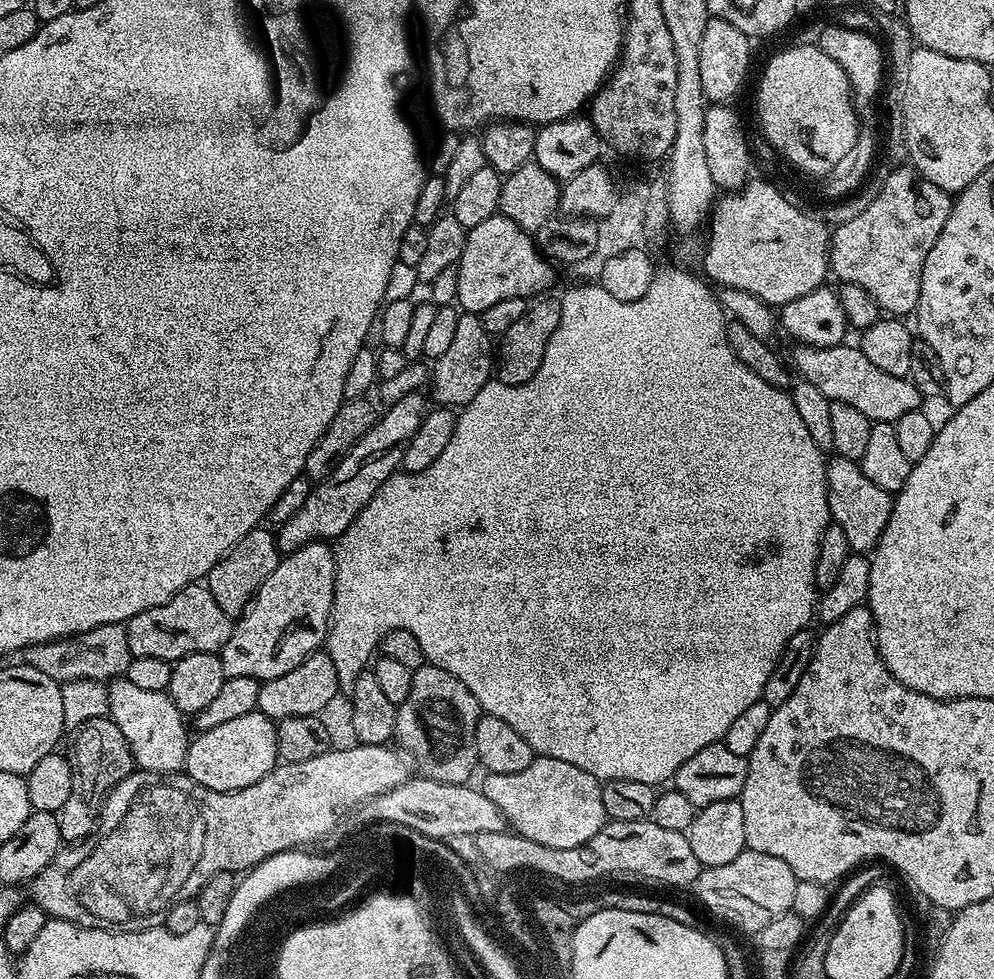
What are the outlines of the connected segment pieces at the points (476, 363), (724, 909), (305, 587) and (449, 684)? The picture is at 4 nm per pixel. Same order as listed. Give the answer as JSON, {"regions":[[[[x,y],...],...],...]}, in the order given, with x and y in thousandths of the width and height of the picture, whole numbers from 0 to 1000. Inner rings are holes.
{"regions":[[[[464,320],[455,352],[435,376],[435,404],[444,416],[466,417],[497,382],[497,349],[480,320]]],[[[749,868],[738,876],[738,880],[730,880],[730,885],[705,886],[698,910],[722,939],[760,954],[771,946],[771,942],[779,942],[779,938],[797,931],[801,901],[799,889],[795,889],[787,876]]],[[[318,552],[283,567],[280,578],[276,578],[276,586],[264,594],[258,612],[249,624],[234,636],[231,652],[219,667],[226,692],[256,693],[263,697],[284,693],[284,688],[292,688],[292,684],[296,684],[296,680],[303,678],[313,666],[323,665],[330,653],[330,639],[334,636],[337,589],[338,565],[333,555]]],[[[429,676],[415,685],[412,709],[408,709],[408,717],[398,724],[396,756],[412,773],[424,794],[469,801],[476,796],[475,788],[481,784],[479,743],[484,730],[481,713],[477,713],[477,709],[473,709],[473,705],[469,705],[469,701],[461,697],[457,688]]]]}

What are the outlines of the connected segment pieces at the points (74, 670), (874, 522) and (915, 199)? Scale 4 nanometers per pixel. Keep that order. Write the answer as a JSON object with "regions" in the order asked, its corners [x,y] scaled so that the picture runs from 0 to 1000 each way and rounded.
{"regions":[[[[99,637],[95,644],[68,650],[65,653],[51,654],[50,657],[34,658],[25,663],[25,677],[41,684],[61,699],[78,694],[95,694],[109,697],[126,689],[130,676],[135,673],[127,651],[125,637]]],[[[838,465],[831,473],[831,501],[836,534],[847,537],[854,561],[861,566],[876,565],[883,550],[887,550],[887,541],[891,541],[891,533],[895,533],[898,504],[879,496],[862,471],[843,465]]],[[[901,170],[896,174],[898,176],[890,182],[885,197],[862,221],[836,234],[833,273],[836,281],[842,282],[842,287],[867,292],[886,317],[898,324],[909,325],[912,319],[914,322],[922,318],[924,300],[928,296],[928,272],[932,272],[932,259],[936,259],[936,251],[944,247],[952,223],[956,223],[959,201],[916,170]]]]}

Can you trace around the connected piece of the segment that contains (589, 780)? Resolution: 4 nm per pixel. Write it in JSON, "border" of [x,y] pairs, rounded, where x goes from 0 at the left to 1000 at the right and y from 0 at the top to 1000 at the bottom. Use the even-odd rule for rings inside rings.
{"border":[[[539,772],[521,791],[491,791],[486,795],[489,815],[505,827],[508,839],[524,854],[545,860],[545,864],[586,864],[610,841],[605,798],[590,787],[581,787],[581,782],[573,782],[573,778],[565,778],[565,774]]]}

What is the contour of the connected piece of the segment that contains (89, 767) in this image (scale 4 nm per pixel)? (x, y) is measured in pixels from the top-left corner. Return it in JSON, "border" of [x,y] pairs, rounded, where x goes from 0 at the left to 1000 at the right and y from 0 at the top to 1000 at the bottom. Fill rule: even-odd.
{"border":[[[108,730],[97,732],[75,745],[72,756],[72,810],[66,815],[66,823],[58,831],[62,856],[65,860],[79,860],[97,849],[101,827],[106,813],[117,801],[135,788],[133,767],[129,764],[123,746]]]}

